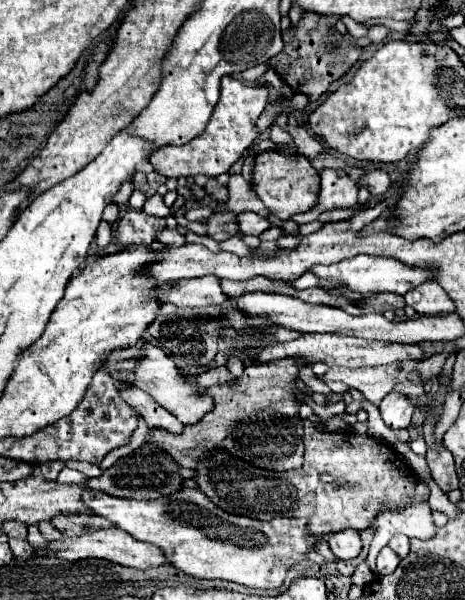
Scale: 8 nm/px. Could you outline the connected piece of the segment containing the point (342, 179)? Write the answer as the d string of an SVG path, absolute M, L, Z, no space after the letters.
M321 170L319 176L321 192L317 210L311 212L313 216L331 208L359 208L357 184L343 170Z

